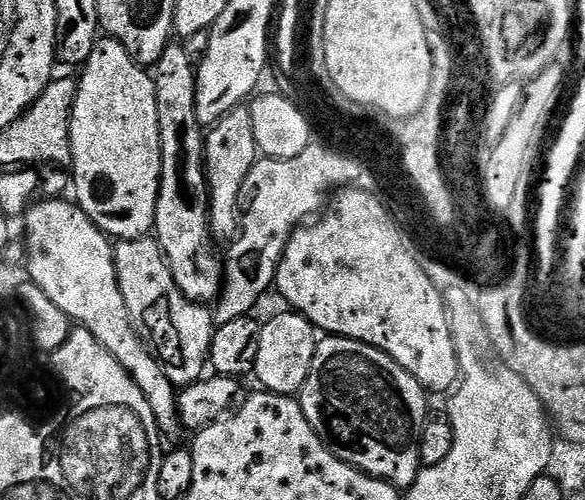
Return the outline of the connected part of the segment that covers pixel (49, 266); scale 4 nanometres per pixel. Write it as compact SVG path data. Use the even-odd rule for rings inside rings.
M61 196L38 200L23 215L25 242L29 245L27 269L31 281L39 288L43 288L43 292L47 292L47 296L51 300L51 304L55 304L55 308L59 308L70 320L79 324L80 329L91 332L91 336L95 336L95 340L99 340L99 344L103 344L103 348L107 348L107 352L111 352L111 356L115 356L115 360L119 360L119 364L123 364L127 376L131 376L131 380L135 380L135 384L139 384L139 392L143 392L144 398L147 399L147 404L155 416L157 428L162 435L182 433L183 427L177 411L178 387L173 385L167 372L161 367L160 358L146 345L143 338L143 343L141 343L141 338L137 335L138 327L129 317L129 309L123 300L123 292L119 288L117 279L114 243L109 235L103 233L82 212L76 201L64 202L65 200Z

